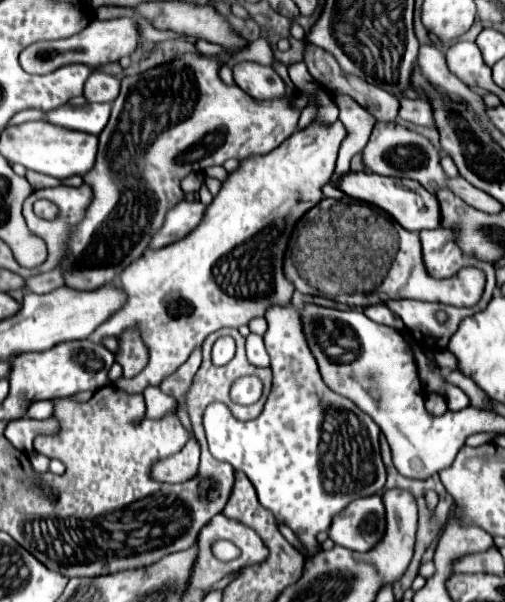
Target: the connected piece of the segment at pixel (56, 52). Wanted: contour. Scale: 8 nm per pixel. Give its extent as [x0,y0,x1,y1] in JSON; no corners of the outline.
[20,17,138,75]

